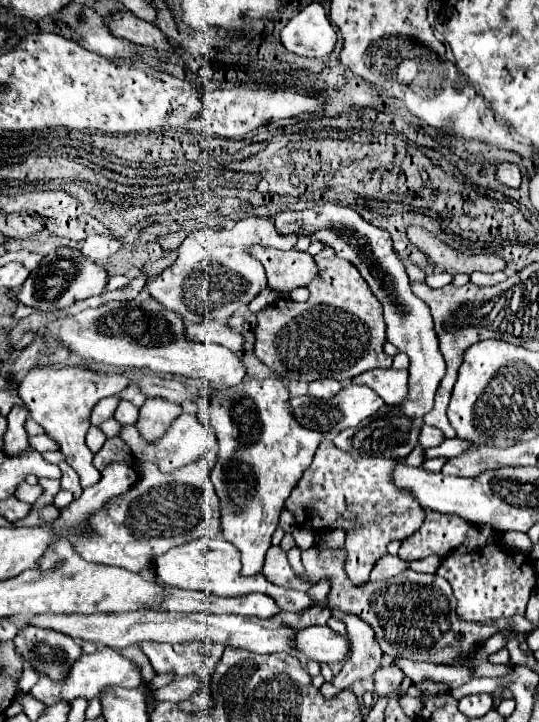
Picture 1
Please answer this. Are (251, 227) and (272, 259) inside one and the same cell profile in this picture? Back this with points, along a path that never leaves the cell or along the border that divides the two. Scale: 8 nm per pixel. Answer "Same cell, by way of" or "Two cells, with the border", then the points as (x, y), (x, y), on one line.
Two cells, with the border (267, 286), (267, 276), (262, 263), (252, 258), (246, 250), (257, 243), (282, 250), (294, 249)

